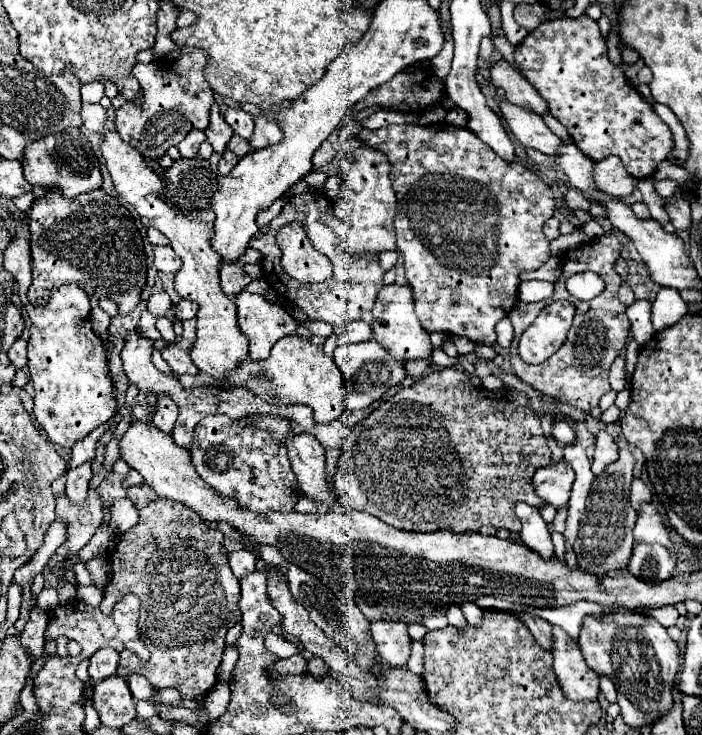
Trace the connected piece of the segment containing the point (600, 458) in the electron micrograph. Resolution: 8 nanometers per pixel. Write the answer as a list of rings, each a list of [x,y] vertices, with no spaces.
[[[604,429],[598,431],[598,435],[596,435],[596,451],[594,451],[594,459],[592,459],[592,473],[598,475],[610,463],[614,463],[616,459],[618,459],[618,443],[616,443],[616,439]]]

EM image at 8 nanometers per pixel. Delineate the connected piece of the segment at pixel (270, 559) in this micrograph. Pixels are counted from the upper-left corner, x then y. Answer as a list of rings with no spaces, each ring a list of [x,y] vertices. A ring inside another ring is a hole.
[[[254,543],[252,545],[254,547],[254,551],[256,551],[256,555],[260,555],[260,559],[262,561],[266,561],[268,565],[284,565],[286,561],[282,559],[282,555],[280,553],[276,553],[276,549],[272,549],[272,547],[268,547],[268,545],[260,545],[260,543]]]

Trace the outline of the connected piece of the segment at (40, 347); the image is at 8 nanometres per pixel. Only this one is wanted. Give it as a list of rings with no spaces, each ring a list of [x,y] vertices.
[[[26,225],[18,227],[16,239],[6,249],[4,267],[16,277],[20,299],[24,303],[26,317],[30,319],[28,373],[34,385],[36,423],[46,431],[52,443],[70,449],[76,441],[84,439],[90,431],[116,415],[108,355],[104,343],[92,331],[88,319],[88,295],[76,283],[68,283],[66,289],[58,289],[52,293],[52,299],[44,309],[36,309],[30,305],[30,301],[26,299],[26,291],[32,279]]]

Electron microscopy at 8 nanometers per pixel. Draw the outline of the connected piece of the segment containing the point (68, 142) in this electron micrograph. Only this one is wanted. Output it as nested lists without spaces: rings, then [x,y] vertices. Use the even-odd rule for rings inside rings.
[[[68,127],[68,131],[60,131],[40,141],[32,141],[24,151],[22,165],[24,165],[24,175],[30,181],[30,185],[38,185],[46,191],[58,189],[60,195],[68,199],[102,187],[102,173],[100,173],[98,157],[92,153],[90,141],[76,127]]]

